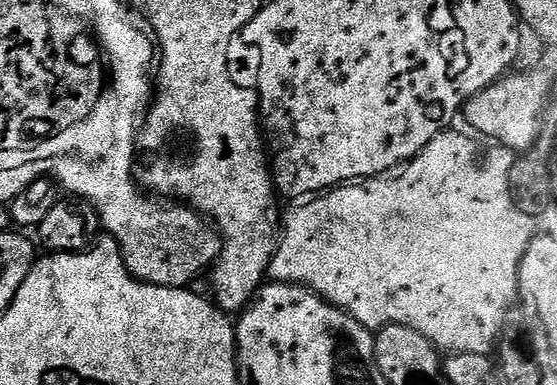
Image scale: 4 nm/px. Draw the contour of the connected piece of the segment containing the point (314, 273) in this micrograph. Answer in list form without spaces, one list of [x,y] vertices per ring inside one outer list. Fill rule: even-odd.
[[[448,129],[433,137],[433,141],[422,147],[414,159],[402,164],[394,173],[376,175],[369,179],[332,187],[330,191],[324,191],[318,197],[308,198],[295,205],[288,215],[286,212],[281,223],[281,238],[275,248],[275,256],[271,258],[270,278],[277,283],[297,283],[306,287],[308,292],[319,295],[327,302],[350,313],[365,328],[378,329],[389,325],[405,325],[409,329],[417,329],[421,337],[425,337],[444,352],[460,351],[491,355],[500,342],[503,324],[507,322],[516,306],[515,299],[520,298],[521,257],[525,257],[525,249],[529,249],[532,239],[537,234],[537,228],[531,220],[534,218],[515,204],[515,197],[511,194],[511,166],[517,158],[516,152],[509,147],[495,145],[483,160],[479,160],[479,147],[470,139],[472,136],[462,135],[455,130]]]

